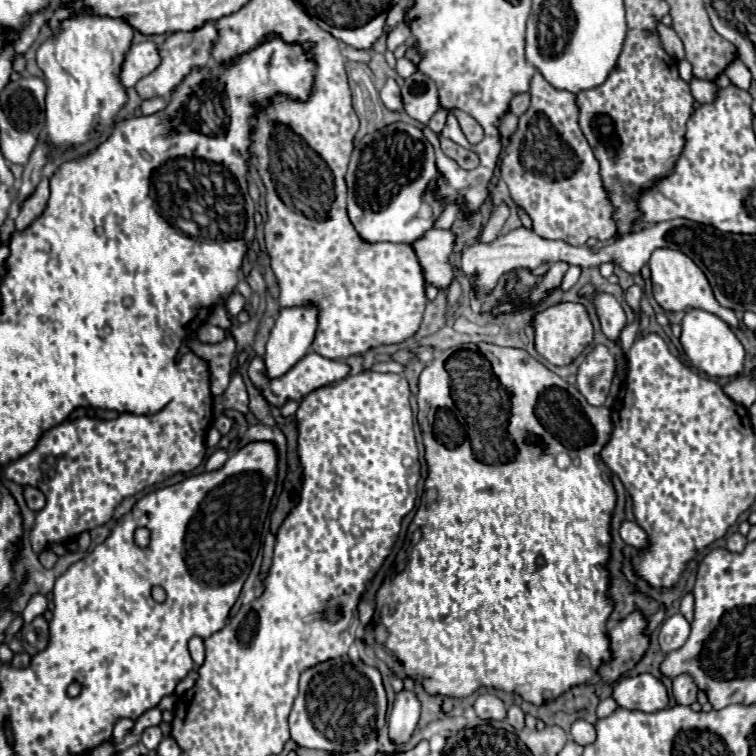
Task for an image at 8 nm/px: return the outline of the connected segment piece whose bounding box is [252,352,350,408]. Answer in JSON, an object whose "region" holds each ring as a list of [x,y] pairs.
{"region":[[[308,352],[294,368],[290,368],[284,376],[276,378],[276,380],[266,380],[264,376],[264,360],[262,358],[252,358],[252,382],[256,388],[262,390],[264,398],[268,400],[270,406],[284,406],[288,400],[296,400],[300,402],[308,392],[312,392],[314,388],[320,388],[324,384],[332,384],[338,382],[342,378],[346,378],[350,374],[350,366],[346,362],[338,362],[338,360],[328,360],[324,356],[318,354],[318,362],[312,362],[312,352]]]}

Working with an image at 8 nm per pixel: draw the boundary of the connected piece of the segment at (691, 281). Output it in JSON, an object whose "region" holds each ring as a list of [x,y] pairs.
{"region":[[[658,248],[652,258],[650,258],[650,270],[652,270],[652,292],[656,302],[670,312],[680,312],[686,308],[700,308],[706,312],[712,312],[716,316],[720,316],[722,320],[726,320],[732,328],[740,328],[740,320],[736,318],[736,314],[728,308],[722,308],[714,294],[712,288],[704,276],[704,272],[682,252],[678,250],[670,250],[670,248]]]}

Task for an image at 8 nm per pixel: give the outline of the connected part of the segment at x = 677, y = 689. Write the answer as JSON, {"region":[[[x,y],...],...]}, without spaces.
{"region":[[[688,674],[676,676],[672,680],[672,696],[674,696],[676,704],[682,704],[682,706],[694,704],[696,702],[696,692],[698,692],[698,688]]]}

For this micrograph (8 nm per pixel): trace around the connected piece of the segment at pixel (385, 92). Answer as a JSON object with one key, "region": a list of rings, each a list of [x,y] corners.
{"region":[[[386,80],[386,84],[382,86],[382,90],[380,90],[380,96],[382,96],[382,102],[384,102],[384,106],[388,108],[388,110],[392,110],[392,112],[404,112],[402,108],[402,96],[400,96],[400,88],[398,88],[398,84],[396,84],[396,80]]]}

